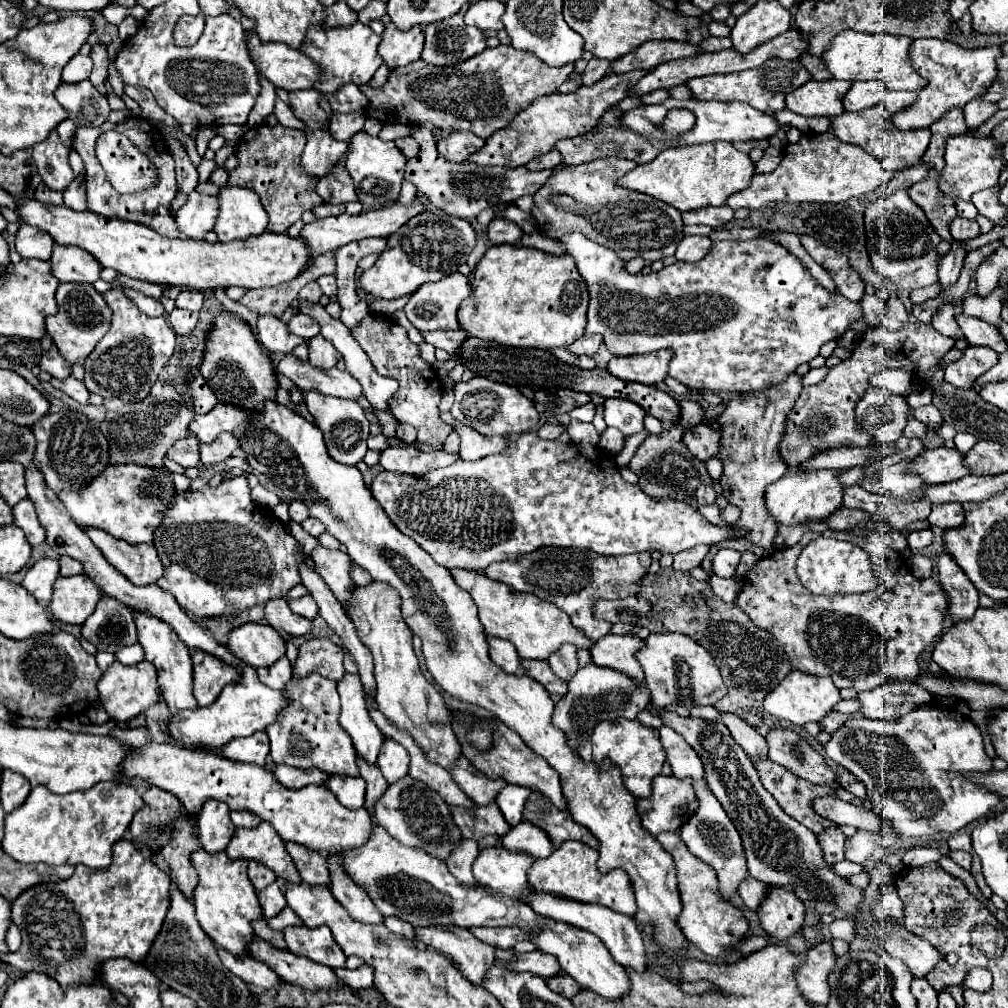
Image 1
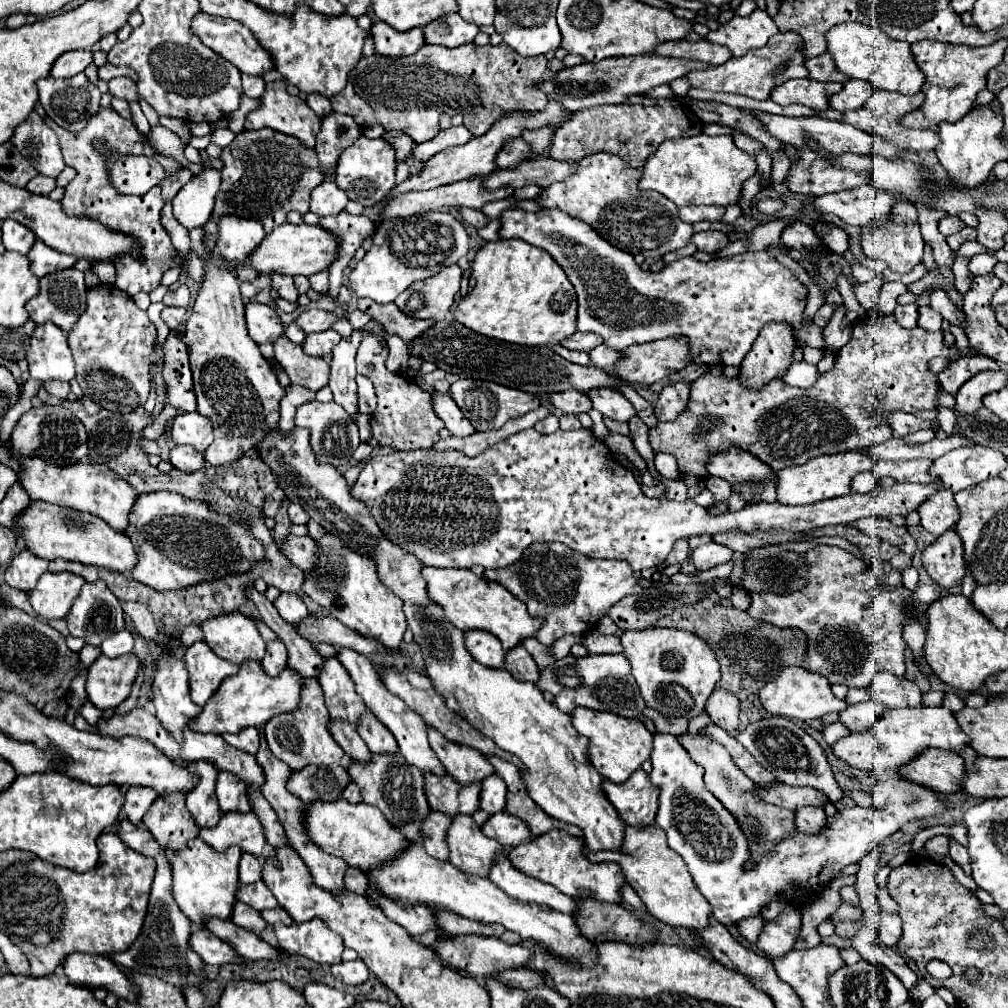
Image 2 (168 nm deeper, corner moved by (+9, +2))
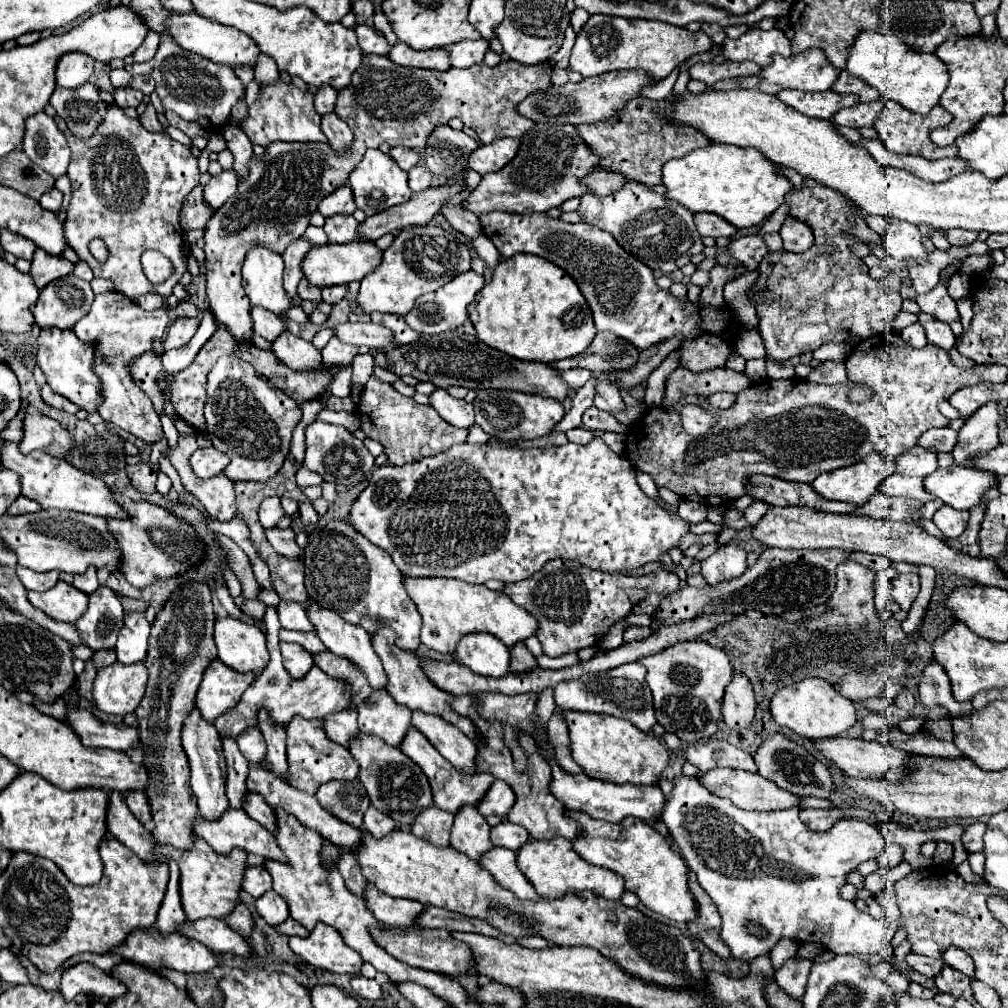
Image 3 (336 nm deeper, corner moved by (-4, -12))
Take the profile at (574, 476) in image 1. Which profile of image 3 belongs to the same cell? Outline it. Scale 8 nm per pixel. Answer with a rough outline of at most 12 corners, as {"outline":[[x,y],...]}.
{"outline":[[602,438],[380,466],[350,524],[404,576],[624,572],[676,548]]}

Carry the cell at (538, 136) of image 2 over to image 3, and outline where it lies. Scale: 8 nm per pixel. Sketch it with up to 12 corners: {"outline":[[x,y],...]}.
{"outline":[[536,124],[466,208],[548,212],[590,192],[576,126]]}

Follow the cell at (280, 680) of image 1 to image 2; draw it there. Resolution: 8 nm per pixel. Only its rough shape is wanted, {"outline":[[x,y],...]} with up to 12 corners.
{"outline":[[281,640],[267,642],[261,660],[265,674],[277,676],[287,666],[287,650]]}

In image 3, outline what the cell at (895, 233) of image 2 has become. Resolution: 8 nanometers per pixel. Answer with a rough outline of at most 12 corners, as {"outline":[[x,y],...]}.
{"outline":[[976,240],[962,250],[938,250],[926,264],[908,268],[912,286],[926,294],[940,282],[948,264],[968,256],[988,254],[986,242]]}

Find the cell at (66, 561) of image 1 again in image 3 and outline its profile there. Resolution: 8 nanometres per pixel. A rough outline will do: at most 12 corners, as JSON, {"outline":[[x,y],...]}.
{"outline":[[88,568],[82,576],[60,572],[60,580],[92,594],[100,584],[96,568]]}

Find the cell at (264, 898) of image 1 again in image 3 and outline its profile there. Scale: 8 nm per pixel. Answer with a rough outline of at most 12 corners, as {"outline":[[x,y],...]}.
{"outline":[[274,890],[256,900],[260,916],[278,926],[288,916],[288,904]]}

